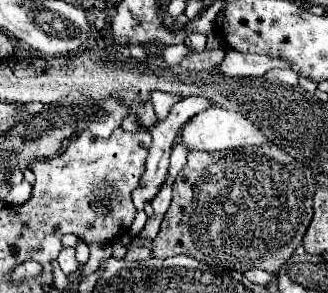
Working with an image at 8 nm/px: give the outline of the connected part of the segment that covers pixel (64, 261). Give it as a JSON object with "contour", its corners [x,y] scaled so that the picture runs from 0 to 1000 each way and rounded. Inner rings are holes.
{"contour":[[[198,843],[198,850],[180,863],[174,891],[180,891],[180,904],[186,904],[186,918],[192,918],[198,939],[229,939],[235,918],[241,918],[241,898],[235,898],[235,884],[229,884],[229,850],[216,850],[216,843]]]}

